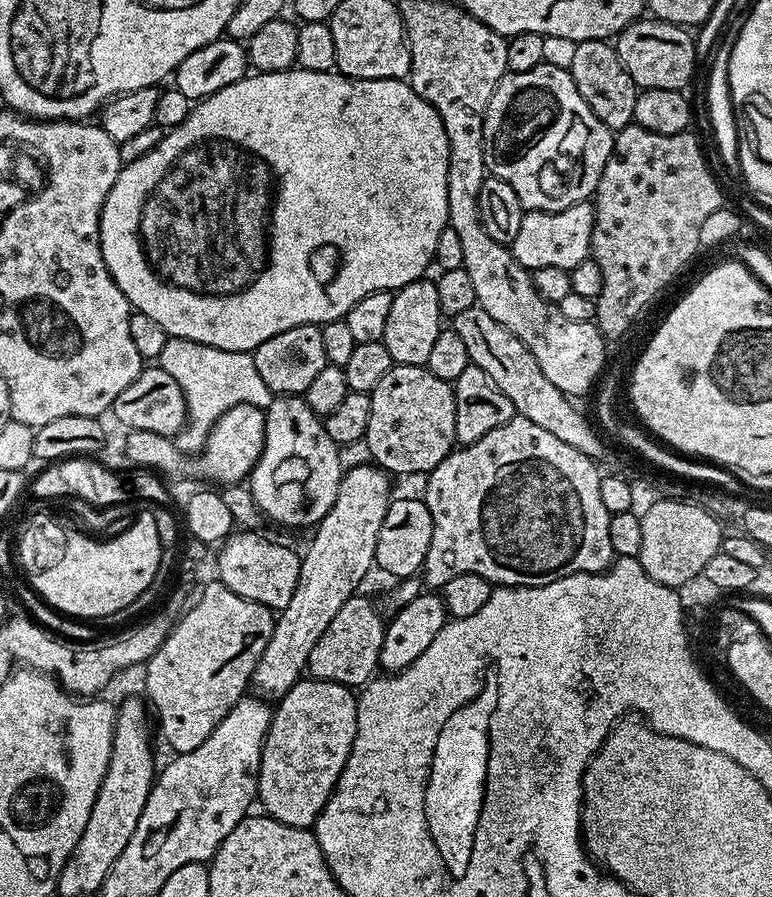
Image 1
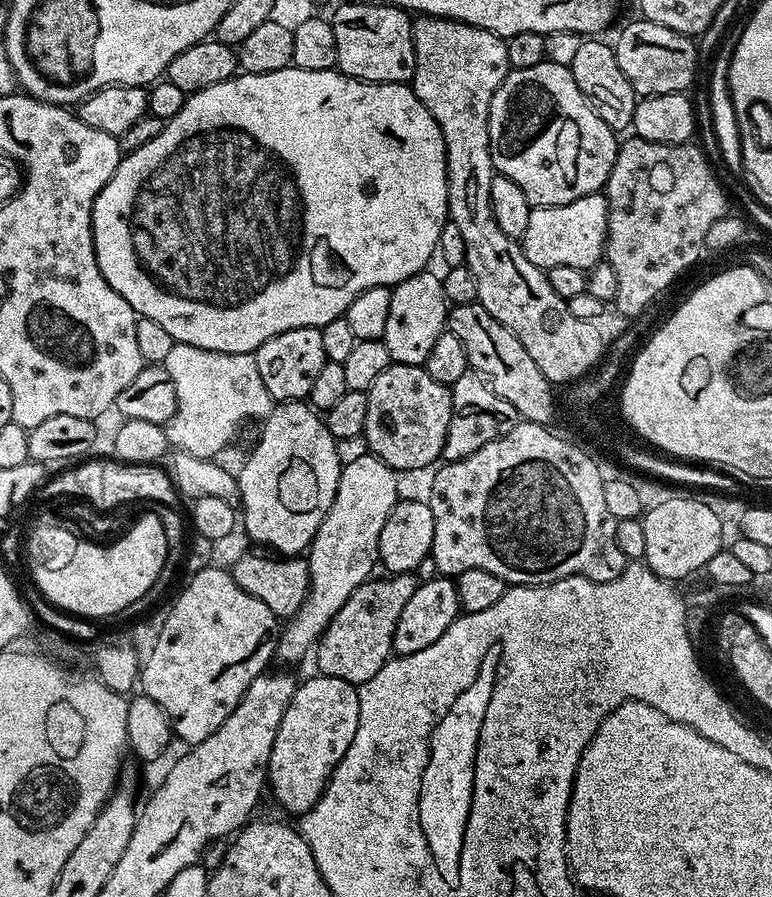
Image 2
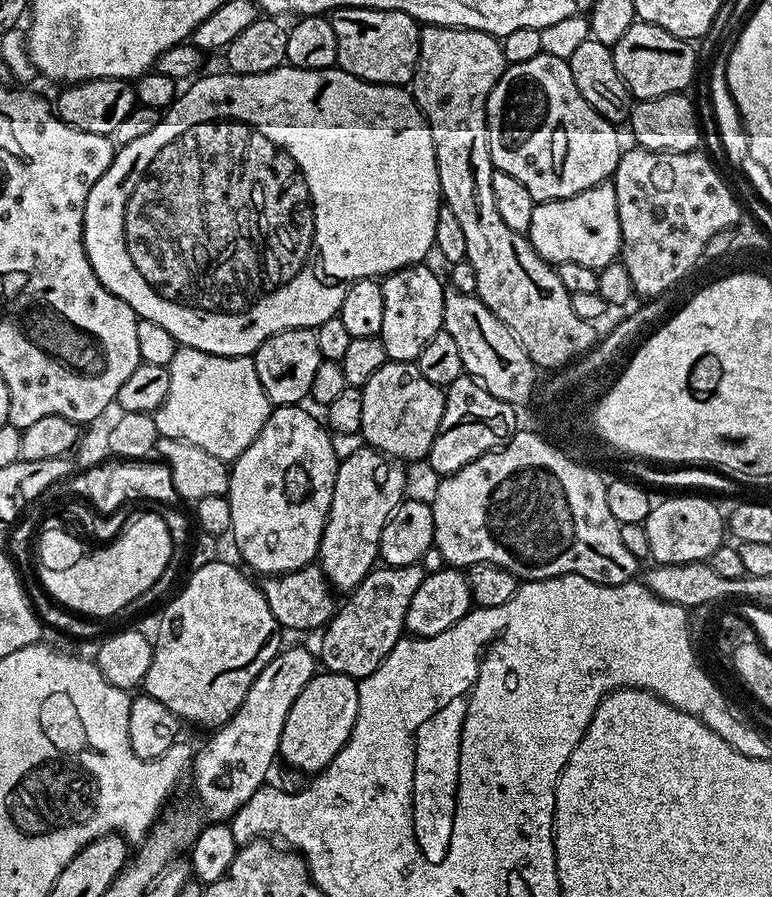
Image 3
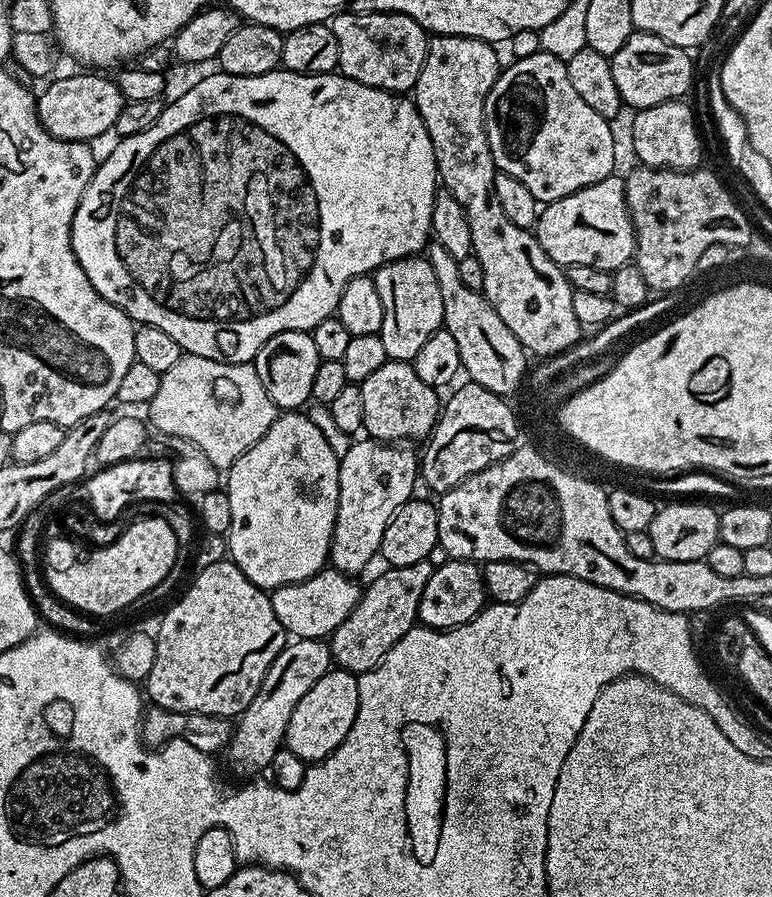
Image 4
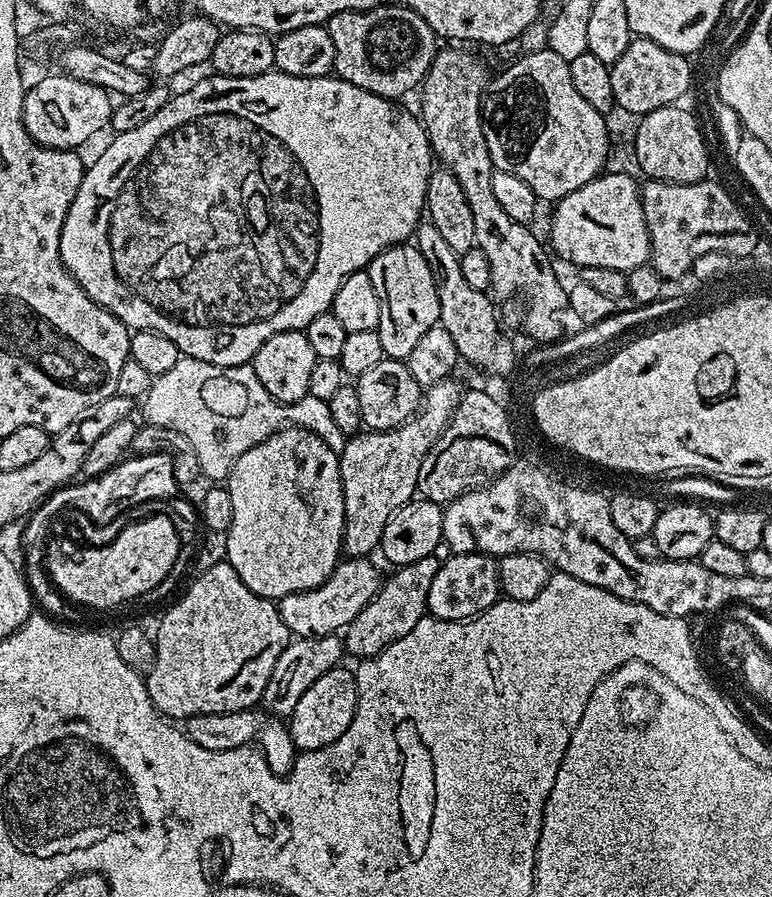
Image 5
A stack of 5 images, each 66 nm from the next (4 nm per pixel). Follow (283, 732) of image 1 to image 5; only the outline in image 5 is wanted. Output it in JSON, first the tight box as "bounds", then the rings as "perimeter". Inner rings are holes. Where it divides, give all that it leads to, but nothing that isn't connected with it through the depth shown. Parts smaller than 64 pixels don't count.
{"bounds":[287,666,356,752],"perimeter":[[[337,666],[326,670],[302,698],[298,698],[298,706],[294,706],[287,728],[292,740],[300,752],[309,752],[330,746],[350,726],[356,709],[356,677],[351,667]]]}

